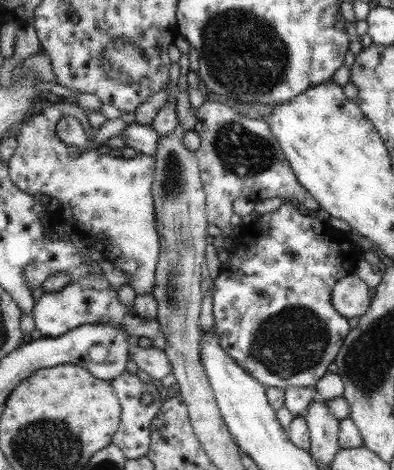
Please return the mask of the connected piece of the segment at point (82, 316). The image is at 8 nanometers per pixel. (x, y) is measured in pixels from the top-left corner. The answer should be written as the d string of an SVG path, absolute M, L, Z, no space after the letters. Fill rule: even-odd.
M86 275L80 281L68 283L59 291L43 293L34 301L32 319L34 329L37 329L43 338L59 337L66 331L86 324L113 324L121 328L129 337L136 340L145 337L153 342L152 347L163 349L166 339L163 339L162 330L155 319L142 319L134 310L129 312L123 304L119 303L116 296L117 290L113 290L107 281L100 275Z

